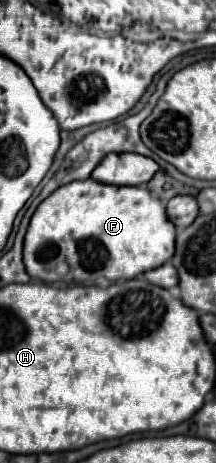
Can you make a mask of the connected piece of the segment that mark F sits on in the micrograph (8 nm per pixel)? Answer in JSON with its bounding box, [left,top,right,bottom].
[23,178,175,284]

